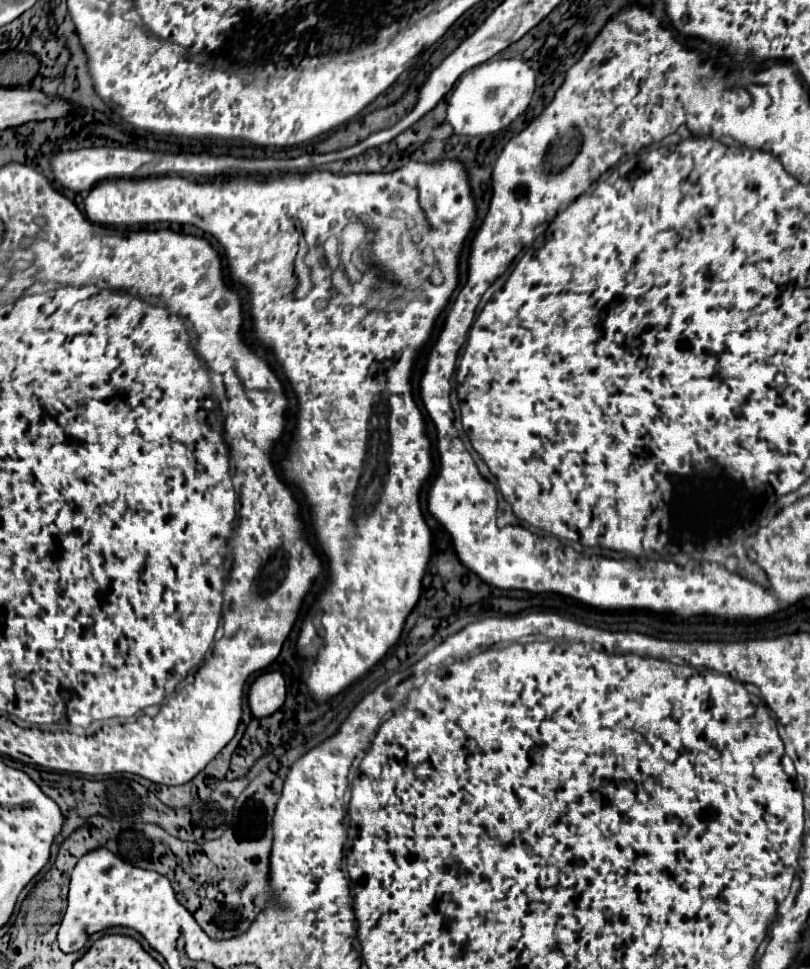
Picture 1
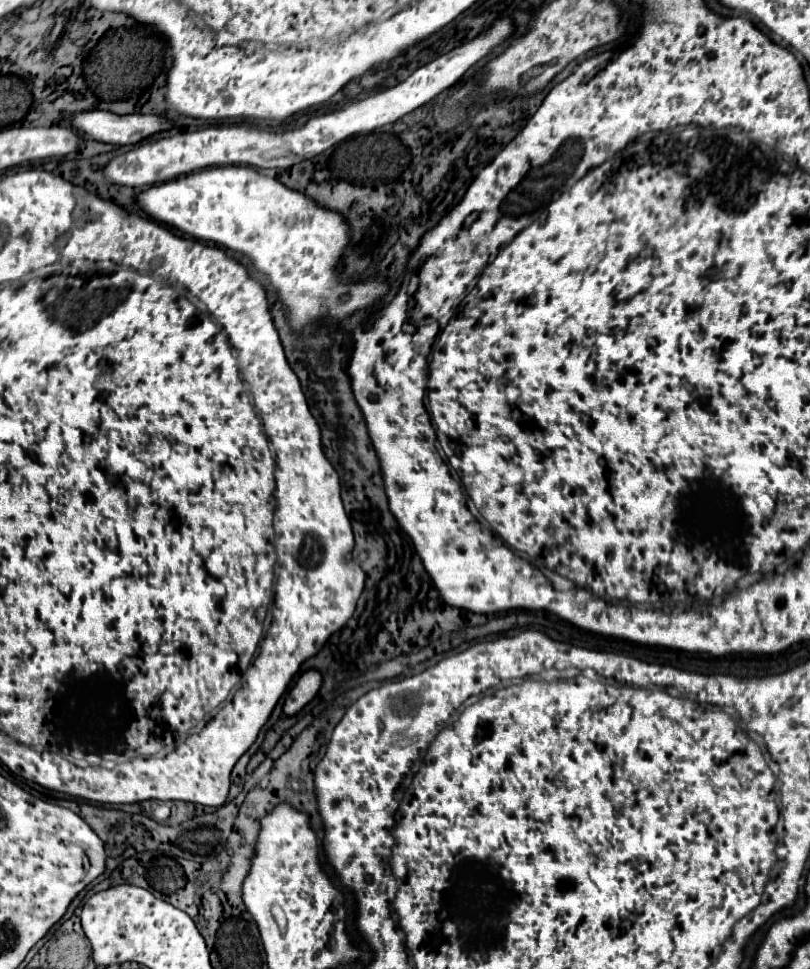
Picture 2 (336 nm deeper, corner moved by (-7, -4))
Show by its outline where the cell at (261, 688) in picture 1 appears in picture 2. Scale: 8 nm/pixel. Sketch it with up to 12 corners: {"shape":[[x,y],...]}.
{"shape":[[301,673],[283,713],[297,715],[317,695],[321,673]]}

